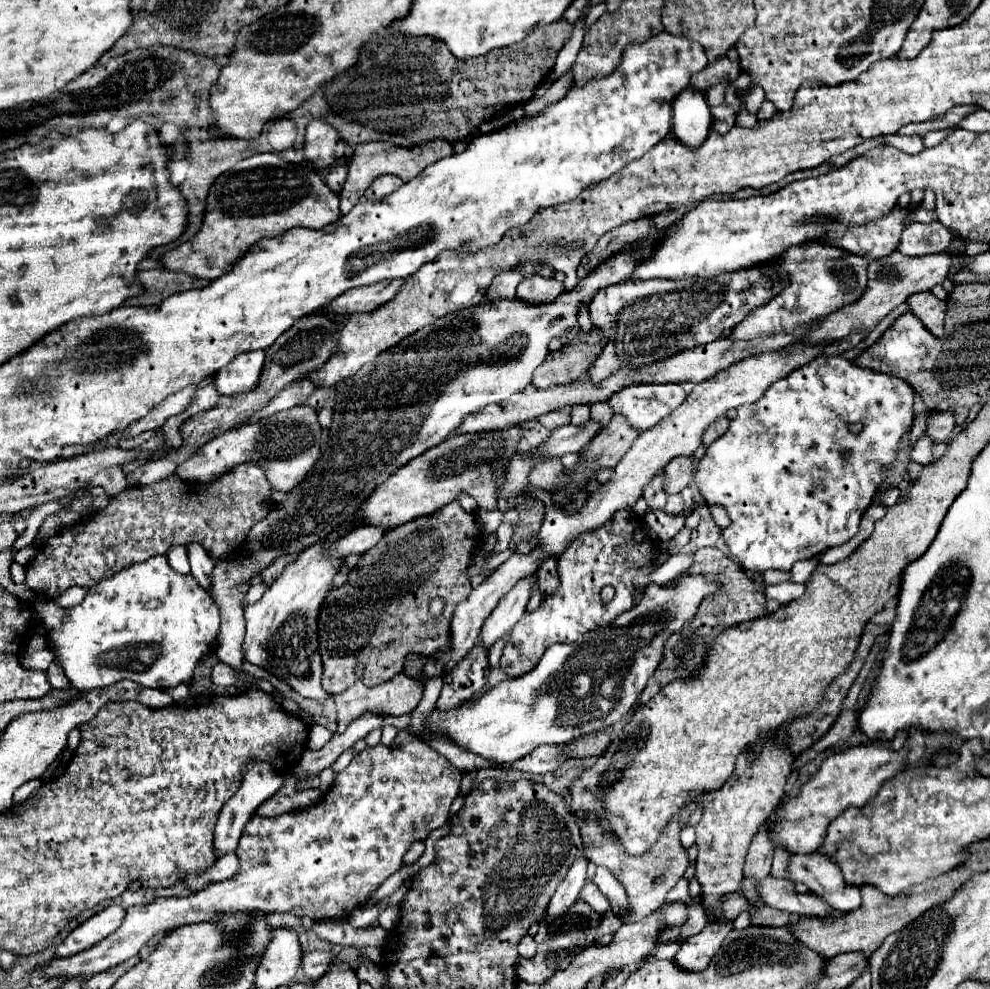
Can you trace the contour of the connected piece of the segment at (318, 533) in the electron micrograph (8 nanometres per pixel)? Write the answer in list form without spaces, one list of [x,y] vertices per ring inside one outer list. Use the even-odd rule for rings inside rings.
[[[655,228],[645,238],[637,240],[635,244],[627,244],[607,262],[601,262],[587,278],[583,278],[573,292],[561,294],[555,302],[549,304],[525,304],[517,298],[497,298],[493,302],[483,302],[479,306],[463,308],[459,312],[451,312],[443,318],[439,318],[435,324],[425,326],[405,340],[401,340],[397,346],[381,352],[377,360],[363,366],[355,376],[345,378],[341,386],[337,388],[337,396],[353,396],[353,400],[369,398],[369,408],[365,410],[345,410],[335,412],[333,422],[329,426],[327,434],[327,450],[317,460],[317,466],[303,478],[295,490],[287,494],[287,500],[273,506],[267,518],[257,522],[251,532],[247,534],[245,544],[237,552],[235,558],[215,560],[215,568],[211,574],[211,598],[221,610],[221,632],[217,638],[217,656],[221,662],[233,666],[235,670],[241,670],[243,666],[243,654],[241,654],[241,642],[243,642],[243,598],[249,590],[249,582],[253,576],[257,576],[263,568],[267,568],[275,558],[281,558],[283,554],[301,554],[303,550],[311,548],[313,544],[321,542],[323,538],[335,538],[337,526],[351,520],[359,506],[369,498],[369,494],[383,484],[395,470],[405,466],[409,460],[421,456],[429,448],[437,446],[455,430],[461,426],[463,418],[467,414],[473,414],[475,410],[503,402],[509,396],[521,392],[535,372],[535,368],[545,360],[545,354],[549,352],[549,340],[559,338],[565,334],[571,326],[575,326],[575,312],[581,302],[591,302],[595,292],[599,288],[607,288],[611,284],[623,282],[633,274],[635,262],[647,254],[649,246],[659,238],[663,230]]]

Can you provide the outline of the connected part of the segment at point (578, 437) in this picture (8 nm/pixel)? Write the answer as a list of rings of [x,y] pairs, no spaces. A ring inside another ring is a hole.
[[[595,420],[585,422],[583,426],[561,426],[553,430],[553,434],[539,446],[537,454],[547,456],[563,456],[567,452],[579,452],[587,442],[591,442],[599,432],[601,424]]]

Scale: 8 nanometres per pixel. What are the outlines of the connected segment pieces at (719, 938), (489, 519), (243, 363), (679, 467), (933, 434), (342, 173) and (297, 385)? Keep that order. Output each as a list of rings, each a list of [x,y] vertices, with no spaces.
[[[709,922],[703,932],[687,938],[681,942],[679,952],[675,954],[677,966],[685,970],[705,970],[713,954],[719,950],[727,934],[733,930],[733,922]]]
[[[477,510],[477,512],[475,512],[475,516],[477,516],[477,524],[479,524],[479,528],[481,528],[485,534],[495,532],[495,530],[499,528],[501,520],[503,520],[503,514],[501,514],[499,510],[495,510],[495,512]]]
[[[247,352],[239,354],[235,362],[229,362],[223,370],[217,372],[215,376],[215,386],[219,394],[223,396],[237,396],[253,390],[261,378],[263,372],[263,360],[265,352]]]
[[[673,458],[665,466],[665,490],[667,494],[679,494],[693,480],[693,460],[689,458]]]
[[[933,412],[927,420],[927,436],[933,442],[947,442],[955,428],[955,418],[947,412]]]
[[[339,164],[339,166],[333,166],[333,168],[329,170],[325,182],[327,182],[327,186],[329,186],[333,192],[339,194],[341,188],[343,188],[345,178],[347,178],[347,166],[345,166],[345,164]]]
[[[301,378],[301,380],[295,380],[293,384],[289,384],[287,388],[283,388],[263,410],[259,410],[257,414],[253,414],[249,418],[249,422],[257,422],[261,418],[267,418],[267,416],[273,416],[281,410],[287,410],[287,408],[293,408],[293,406],[299,406],[303,404],[311,392],[315,392],[317,386],[315,382],[309,382],[309,378]]]

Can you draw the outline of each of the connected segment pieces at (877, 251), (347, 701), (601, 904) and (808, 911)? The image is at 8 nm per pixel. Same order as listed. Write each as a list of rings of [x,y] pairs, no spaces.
[[[895,208],[883,220],[869,222],[863,226],[839,226],[827,222],[827,236],[823,236],[821,240],[835,244],[851,254],[867,256],[873,260],[883,258],[897,248],[905,216],[907,216],[905,210]]]
[[[397,674],[395,678],[391,678],[389,684],[379,684],[375,688],[365,688],[365,684],[361,680],[357,680],[349,692],[343,692],[339,696],[333,696],[335,700],[335,708],[337,708],[337,722],[339,722],[339,728],[337,732],[343,732],[347,728],[347,724],[361,716],[363,712],[367,710],[381,710],[385,714],[407,714],[407,712],[413,712],[419,702],[421,702],[421,696],[423,696],[423,684],[405,676],[405,674]]]
[[[587,882],[581,890],[581,900],[585,900],[595,911],[599,914],[603,914],[605,911],[610,909],[610,903],[608,899],[597,890],[597,886],[593,886],[593,882]]]
[[[769,874],[767,878],[763,878],[763,882],[759,882],[759,894],[763,894],[763,902],[771,908],[799,916],[829,918],[829,912],[821,900],[817,900],[813,894],[799,894],[789,880]]]

